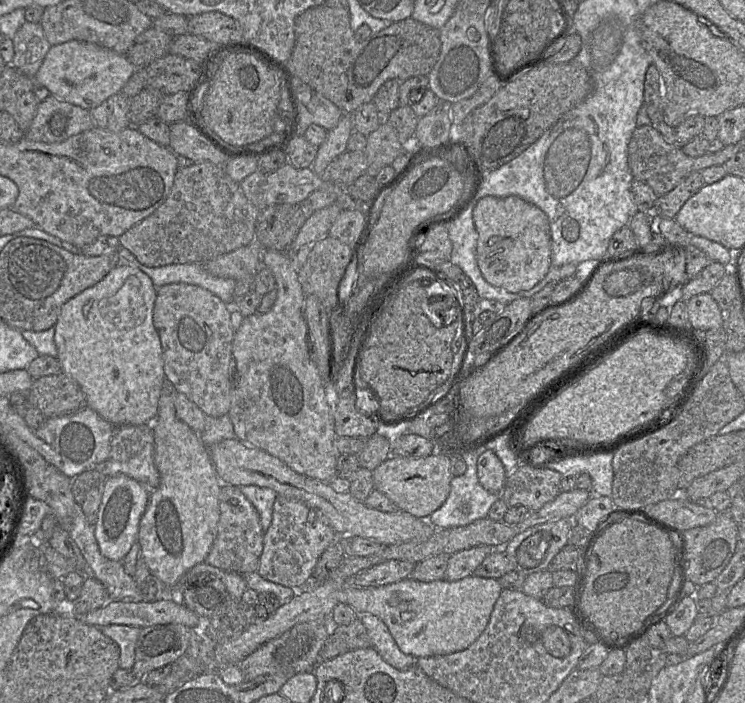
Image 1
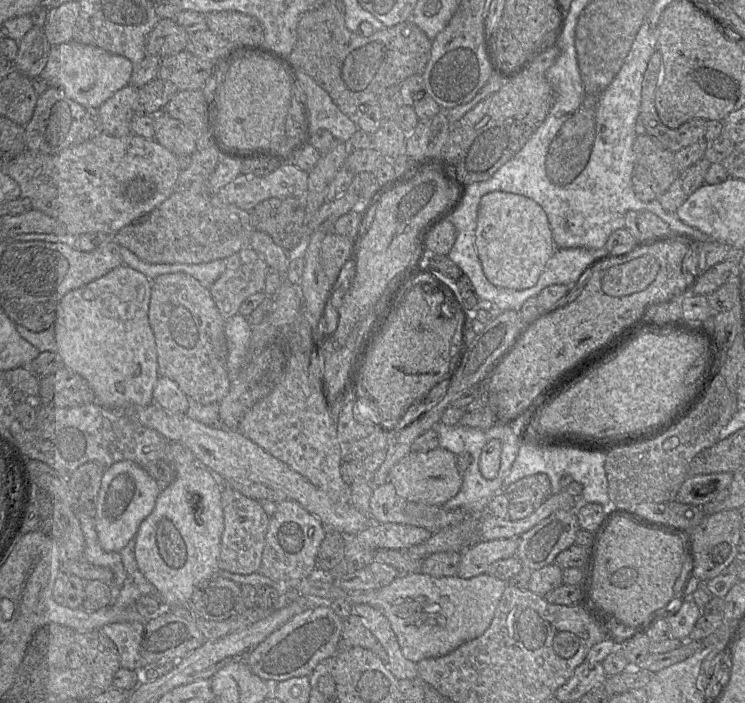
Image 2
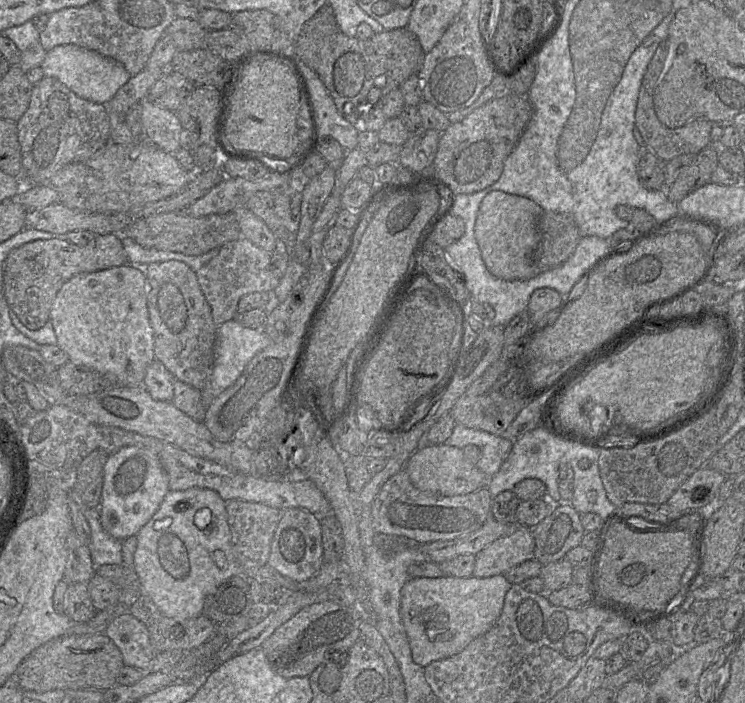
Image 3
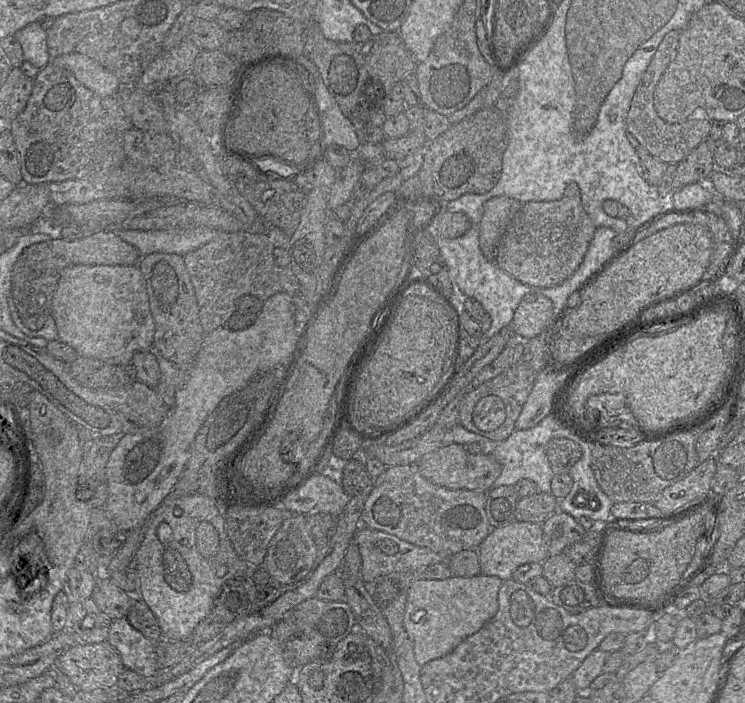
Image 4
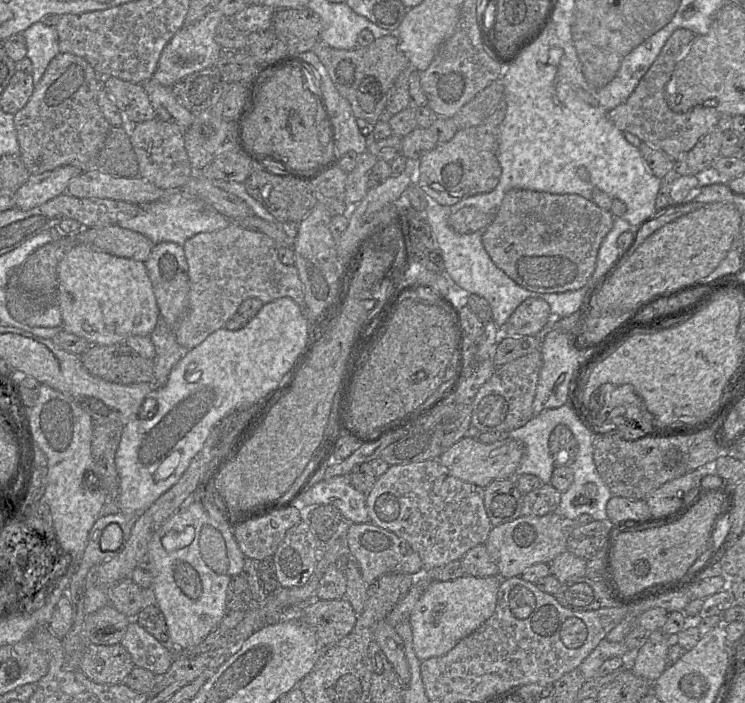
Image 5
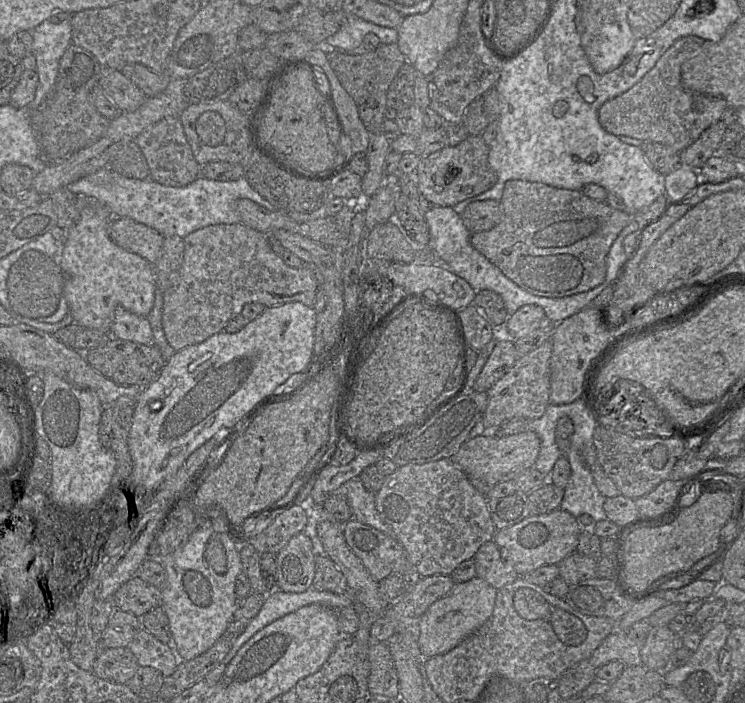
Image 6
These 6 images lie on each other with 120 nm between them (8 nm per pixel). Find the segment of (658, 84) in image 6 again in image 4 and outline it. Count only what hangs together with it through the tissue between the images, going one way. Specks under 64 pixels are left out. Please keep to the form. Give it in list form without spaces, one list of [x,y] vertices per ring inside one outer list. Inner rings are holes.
[[[672,30],[668,32],[661,43],[659,44],[654,56],[652,57],[646,71],[644,72],[641,81],[639,82],[637,89],[633,95],[629,111],[626,117],[626,130],[630,132],[653,157],[660,160],[665,164],[678,164],[685,157],[687,157],[690,152],[692,152],[702,141],[709,137],[711,130],[712,121],[700,116],[693,116],[682,123],[667,123],[662,118],[660,118],[654,107],[654,91],[655,88],[663,75],[664,71],[673,60],[680,37],[680,30]]]

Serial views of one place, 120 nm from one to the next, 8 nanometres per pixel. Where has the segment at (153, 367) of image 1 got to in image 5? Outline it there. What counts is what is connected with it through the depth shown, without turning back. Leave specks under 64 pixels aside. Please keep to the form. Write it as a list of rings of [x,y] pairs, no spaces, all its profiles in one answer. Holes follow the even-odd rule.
[[[85,245],[72,248],[57,266],[58,305],[63,330],[86,339],[92,345],[124,343],[129,336],[149,336],[160,317],[152,283],[143,262],[118,257]]]

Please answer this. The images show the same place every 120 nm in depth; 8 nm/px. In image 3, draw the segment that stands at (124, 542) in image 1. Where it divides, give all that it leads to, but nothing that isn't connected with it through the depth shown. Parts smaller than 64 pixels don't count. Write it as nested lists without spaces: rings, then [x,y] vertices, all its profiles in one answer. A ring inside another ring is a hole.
[[[128,446],[109,455],[103,469],[102,495],[98,508],[103,529],[120,541],[136,536],[156,513],[168,490],[168,475],[153,451]]]

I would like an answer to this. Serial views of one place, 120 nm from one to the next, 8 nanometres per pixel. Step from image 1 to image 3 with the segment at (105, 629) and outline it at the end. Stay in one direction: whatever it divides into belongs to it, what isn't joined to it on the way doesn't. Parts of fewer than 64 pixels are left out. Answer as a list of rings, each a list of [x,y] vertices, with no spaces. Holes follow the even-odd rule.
[[[129,613],[115,618],[105,635],[119,649],[124,666],[148,672],[155,654],[149,641],[148,628]]]

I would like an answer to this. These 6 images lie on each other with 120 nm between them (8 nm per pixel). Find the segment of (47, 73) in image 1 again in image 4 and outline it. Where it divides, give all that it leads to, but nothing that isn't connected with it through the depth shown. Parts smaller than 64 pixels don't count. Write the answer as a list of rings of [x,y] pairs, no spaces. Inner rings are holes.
[[[69,53],[51,58],[51,62],[70,71],[86,88],[100,98],[115,96],[122,87],[118,77],[97,61],[80,53]]]

